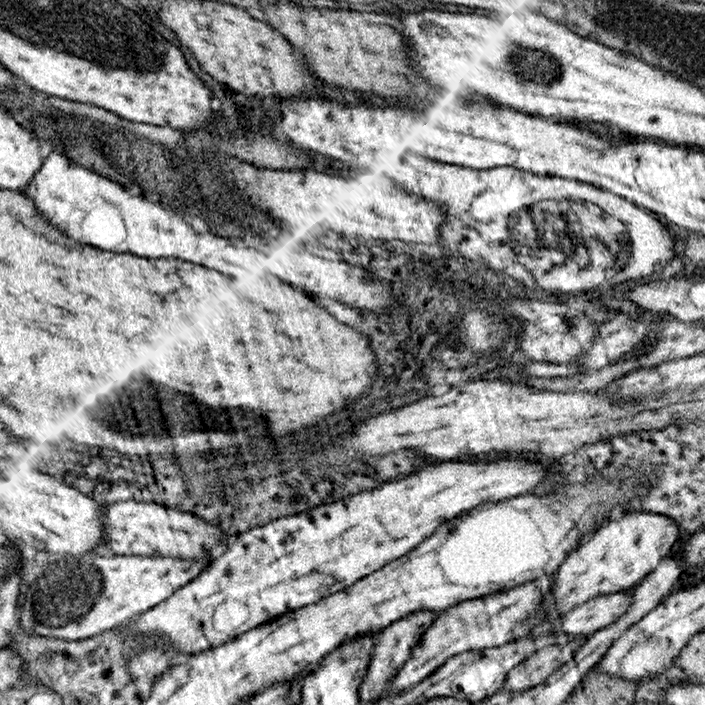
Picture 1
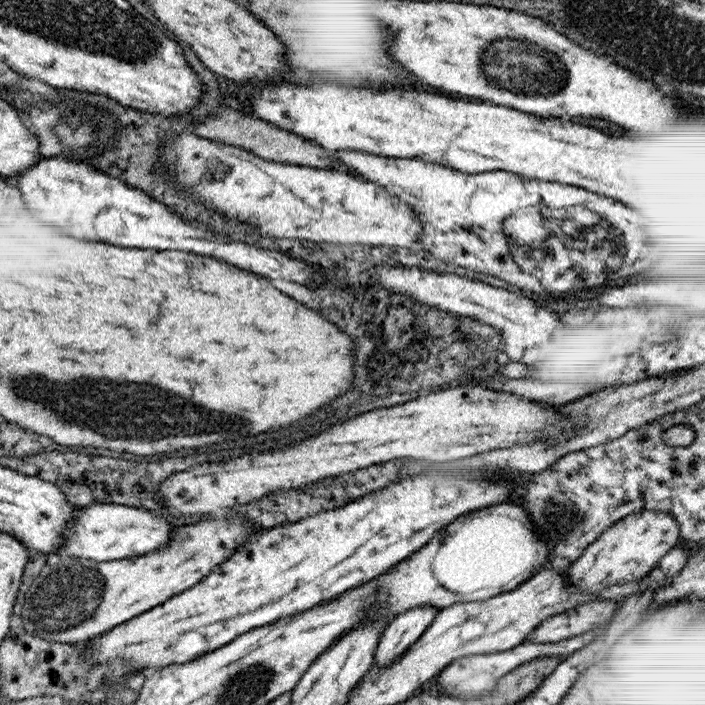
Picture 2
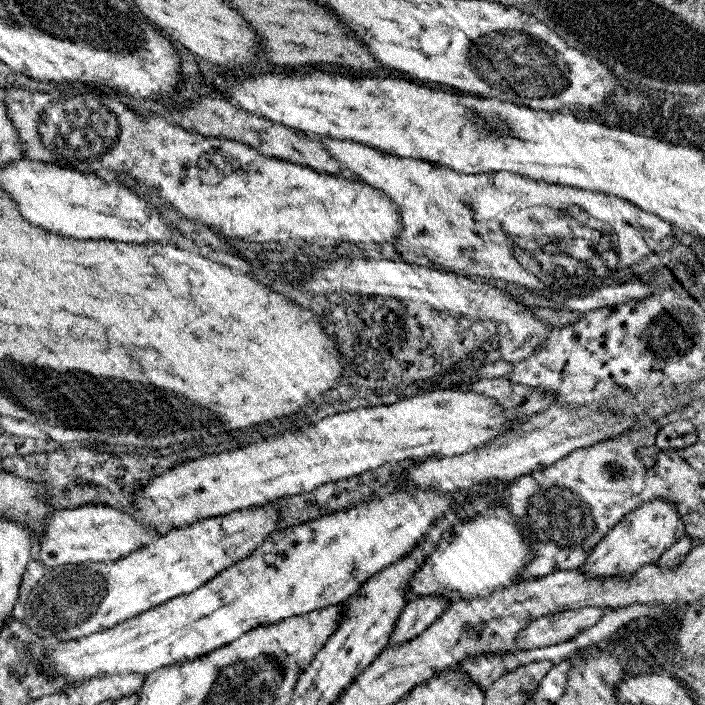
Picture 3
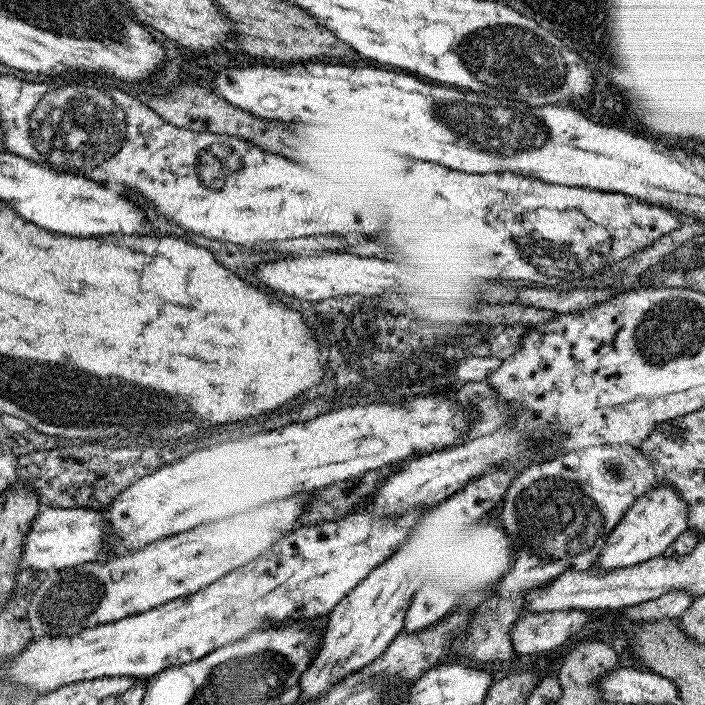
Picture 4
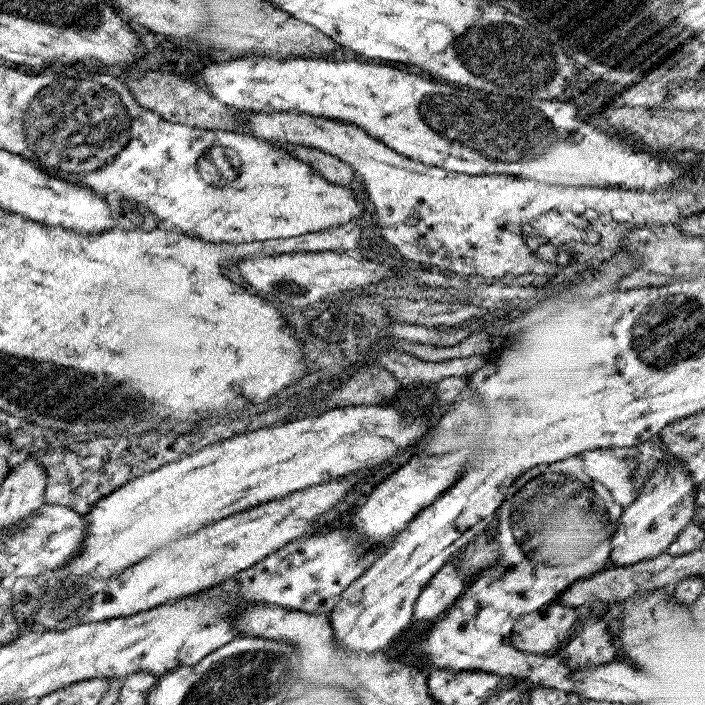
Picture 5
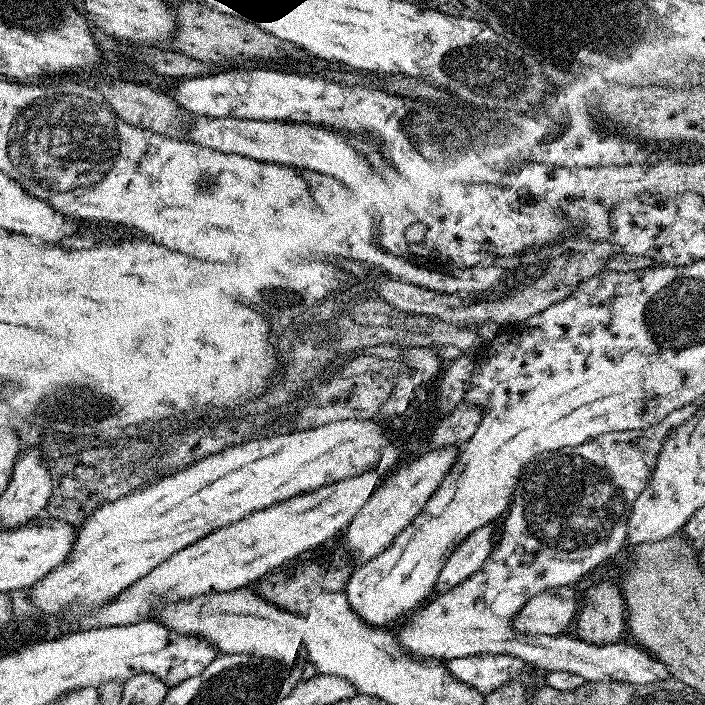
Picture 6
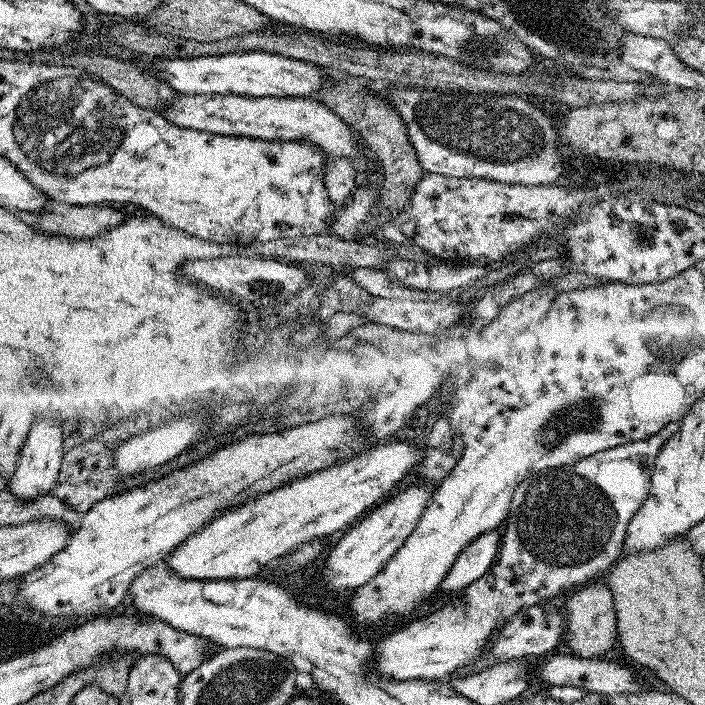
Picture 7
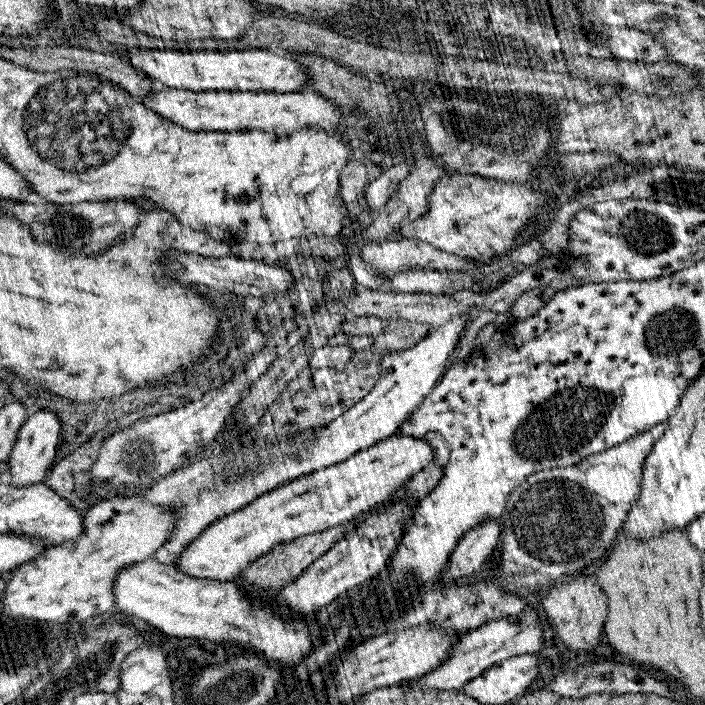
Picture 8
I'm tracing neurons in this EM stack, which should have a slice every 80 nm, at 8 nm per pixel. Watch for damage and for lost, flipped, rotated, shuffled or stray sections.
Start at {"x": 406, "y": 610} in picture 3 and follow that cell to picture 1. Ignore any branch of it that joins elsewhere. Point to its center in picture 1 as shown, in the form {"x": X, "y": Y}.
{"x": 395, "y": 642}

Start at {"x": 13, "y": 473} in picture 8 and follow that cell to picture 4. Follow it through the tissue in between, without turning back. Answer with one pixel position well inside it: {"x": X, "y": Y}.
{"x": 8, "y": 519}

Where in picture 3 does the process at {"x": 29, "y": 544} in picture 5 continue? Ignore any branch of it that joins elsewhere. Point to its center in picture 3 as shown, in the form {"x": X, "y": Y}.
{"x": 92, "y": 533}

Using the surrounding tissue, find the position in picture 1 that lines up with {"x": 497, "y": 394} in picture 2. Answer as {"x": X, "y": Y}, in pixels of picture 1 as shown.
{"x": 502, "y": 389}

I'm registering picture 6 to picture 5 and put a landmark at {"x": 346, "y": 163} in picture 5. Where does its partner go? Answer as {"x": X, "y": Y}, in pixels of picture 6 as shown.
{"x": 333, "y": 181}

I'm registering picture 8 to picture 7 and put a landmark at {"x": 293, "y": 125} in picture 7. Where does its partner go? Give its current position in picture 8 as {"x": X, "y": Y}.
{"x": 301, "y": 124}

